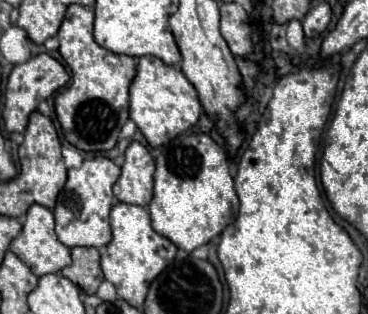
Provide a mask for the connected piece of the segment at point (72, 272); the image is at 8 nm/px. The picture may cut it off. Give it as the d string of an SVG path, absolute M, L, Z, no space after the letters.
M74 247L72 265L64 267L62 275L68 277L74 285L78 285L82 293L94 295L104 281L98 251L94 247Z

